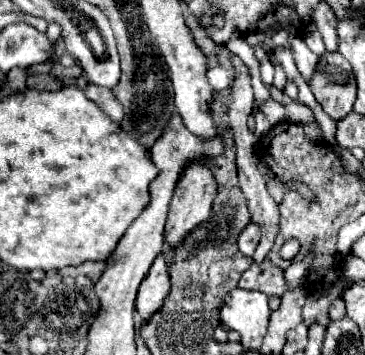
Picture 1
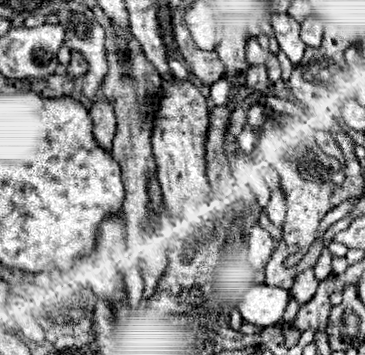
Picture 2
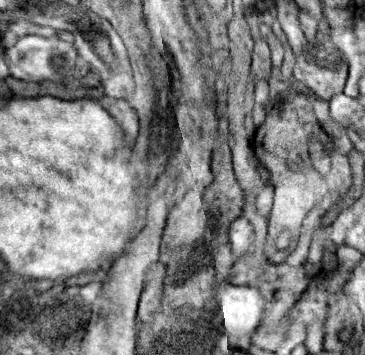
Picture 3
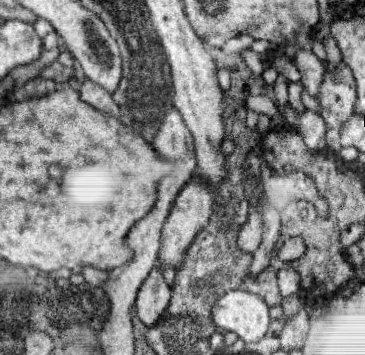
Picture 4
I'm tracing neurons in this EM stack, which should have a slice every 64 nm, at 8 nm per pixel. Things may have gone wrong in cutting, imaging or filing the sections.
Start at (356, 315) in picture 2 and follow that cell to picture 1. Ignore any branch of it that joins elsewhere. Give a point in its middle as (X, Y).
(343, 344)

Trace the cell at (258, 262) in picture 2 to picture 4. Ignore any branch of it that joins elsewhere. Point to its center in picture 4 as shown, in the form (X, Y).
(249, 239)

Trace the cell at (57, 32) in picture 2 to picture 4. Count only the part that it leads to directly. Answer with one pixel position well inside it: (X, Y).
(17, 43)

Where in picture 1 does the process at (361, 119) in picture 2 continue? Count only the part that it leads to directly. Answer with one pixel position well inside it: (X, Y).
(354, 131)

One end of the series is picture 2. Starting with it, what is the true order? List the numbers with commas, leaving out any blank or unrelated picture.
2, 3, 1, 4

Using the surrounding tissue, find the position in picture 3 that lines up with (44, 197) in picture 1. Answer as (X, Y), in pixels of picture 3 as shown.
(59, 208)

